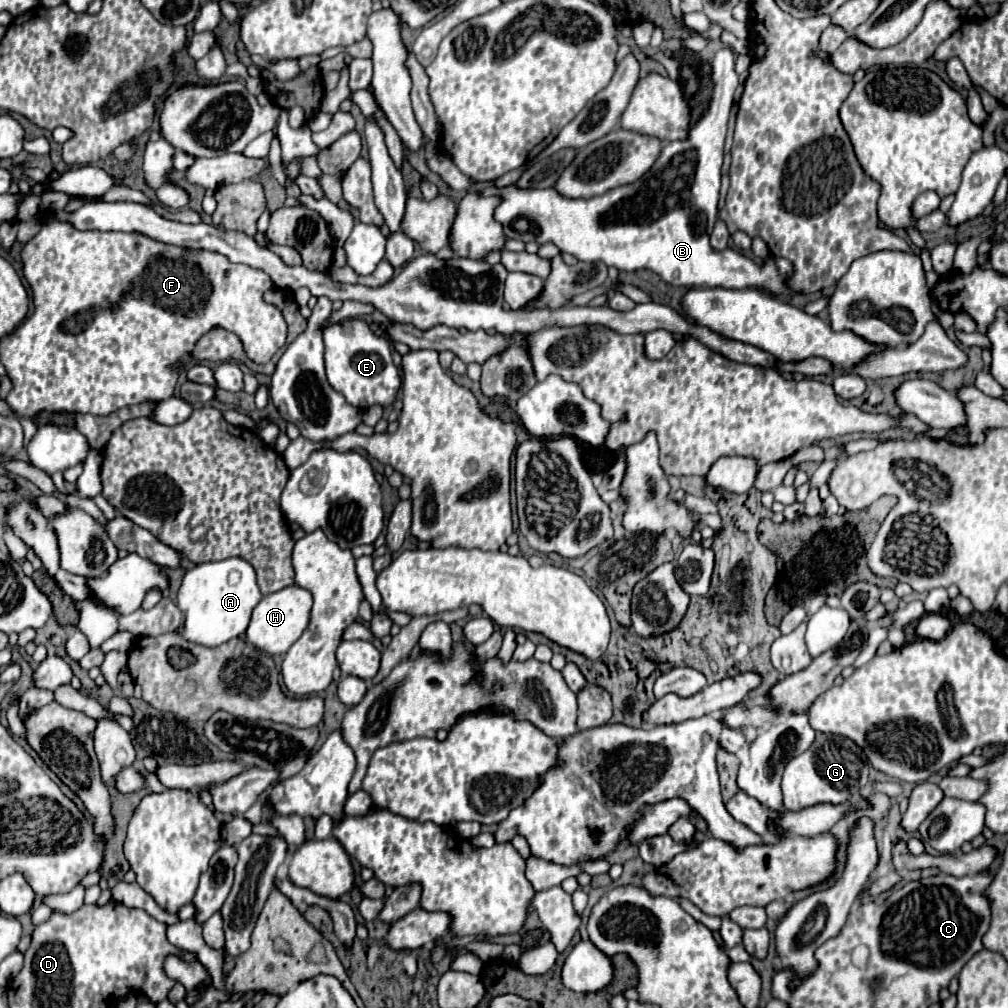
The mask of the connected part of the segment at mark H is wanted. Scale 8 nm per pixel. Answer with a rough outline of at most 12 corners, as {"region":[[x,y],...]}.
{"region":[[299,586],[263,596],[245,640],[283,656],[309,624]]}

